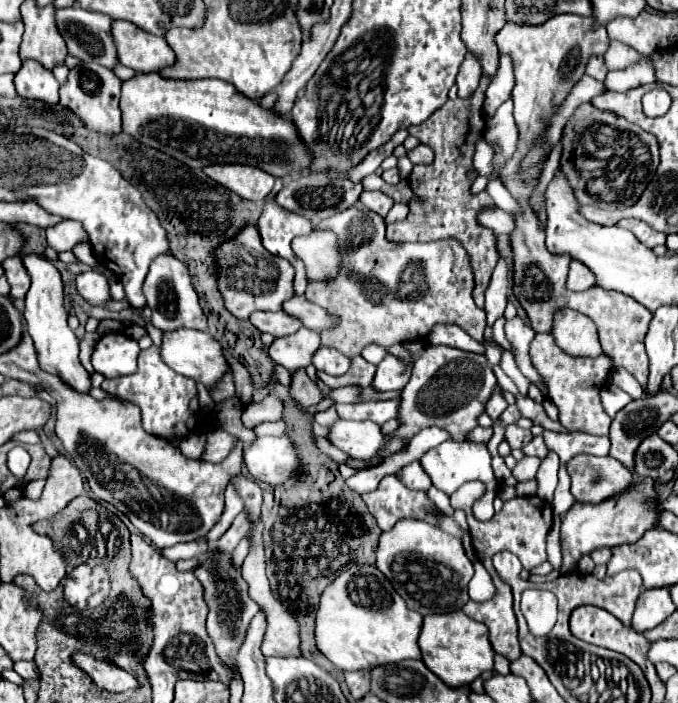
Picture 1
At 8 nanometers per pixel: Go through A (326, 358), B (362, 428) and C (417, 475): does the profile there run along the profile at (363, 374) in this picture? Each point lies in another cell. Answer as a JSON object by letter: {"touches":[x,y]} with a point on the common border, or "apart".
{"A":{"touches":[336,375]},"B":"apart","C":"apart"}

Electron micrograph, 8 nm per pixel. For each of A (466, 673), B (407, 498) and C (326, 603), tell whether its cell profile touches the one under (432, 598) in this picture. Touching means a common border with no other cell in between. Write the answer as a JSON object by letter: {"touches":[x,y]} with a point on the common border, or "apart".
{"A":{"touches":[442,612]},"B":{"touches":[410,518]},"C":{"touches":[396,591]}}

